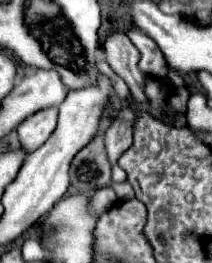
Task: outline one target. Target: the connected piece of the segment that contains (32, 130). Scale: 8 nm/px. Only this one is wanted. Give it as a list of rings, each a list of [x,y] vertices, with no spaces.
[[[48,108],[48,110],[40,110],[32,116],[28,116],[28,120],[24,120],[20,126],[18,126],[18,138],[20,138],[20,146],[26,150],[26,152],[32,152],[36,148],[40,148],[48,136],[54,132],[56,128],[56,118],[58,118],[58,112],[54,108]]]

